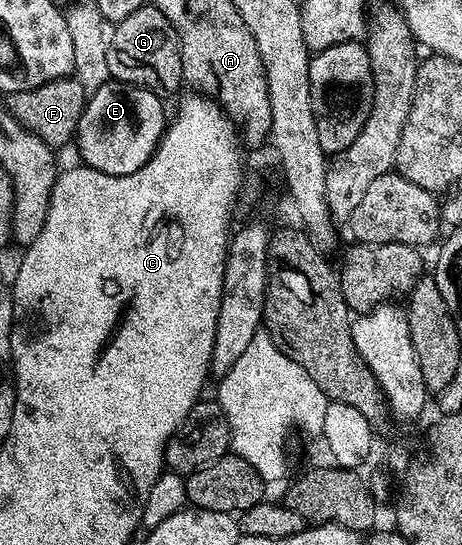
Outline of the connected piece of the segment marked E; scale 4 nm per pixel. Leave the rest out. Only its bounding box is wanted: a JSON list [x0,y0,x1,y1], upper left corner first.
[74,81,166,175]

